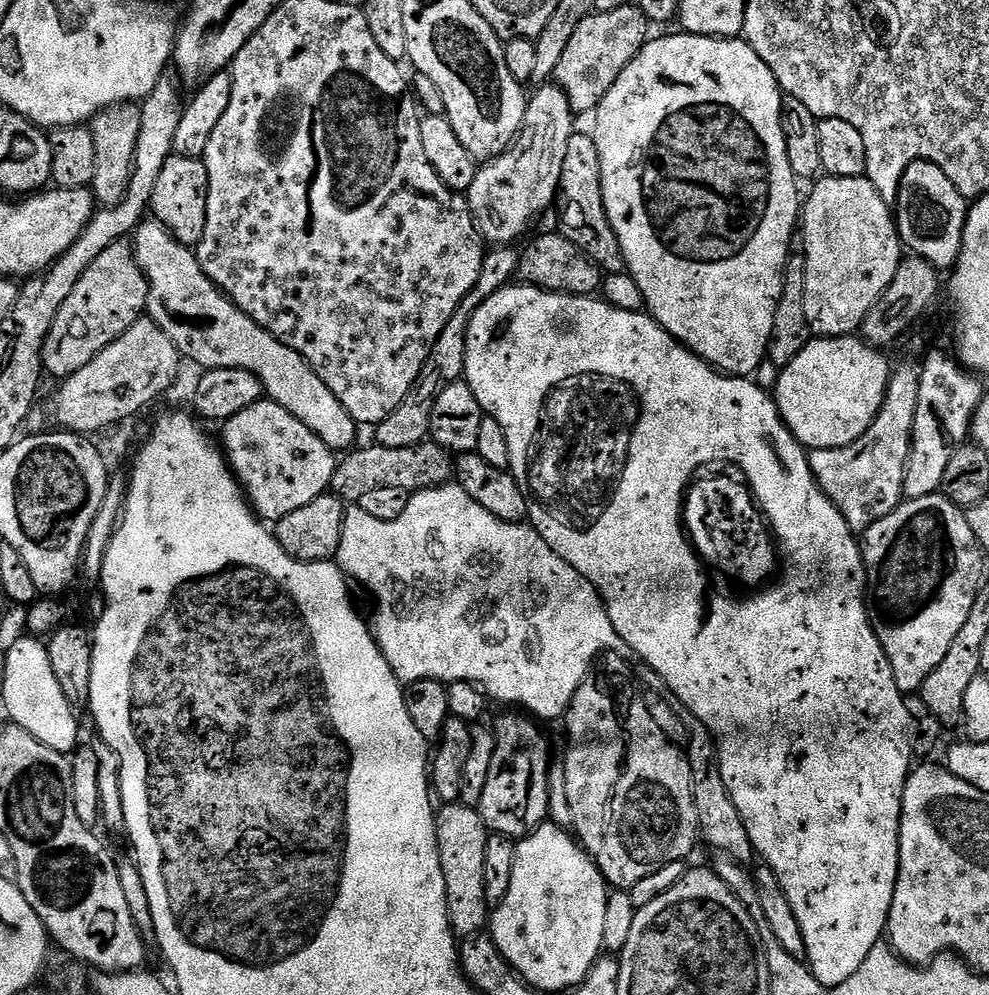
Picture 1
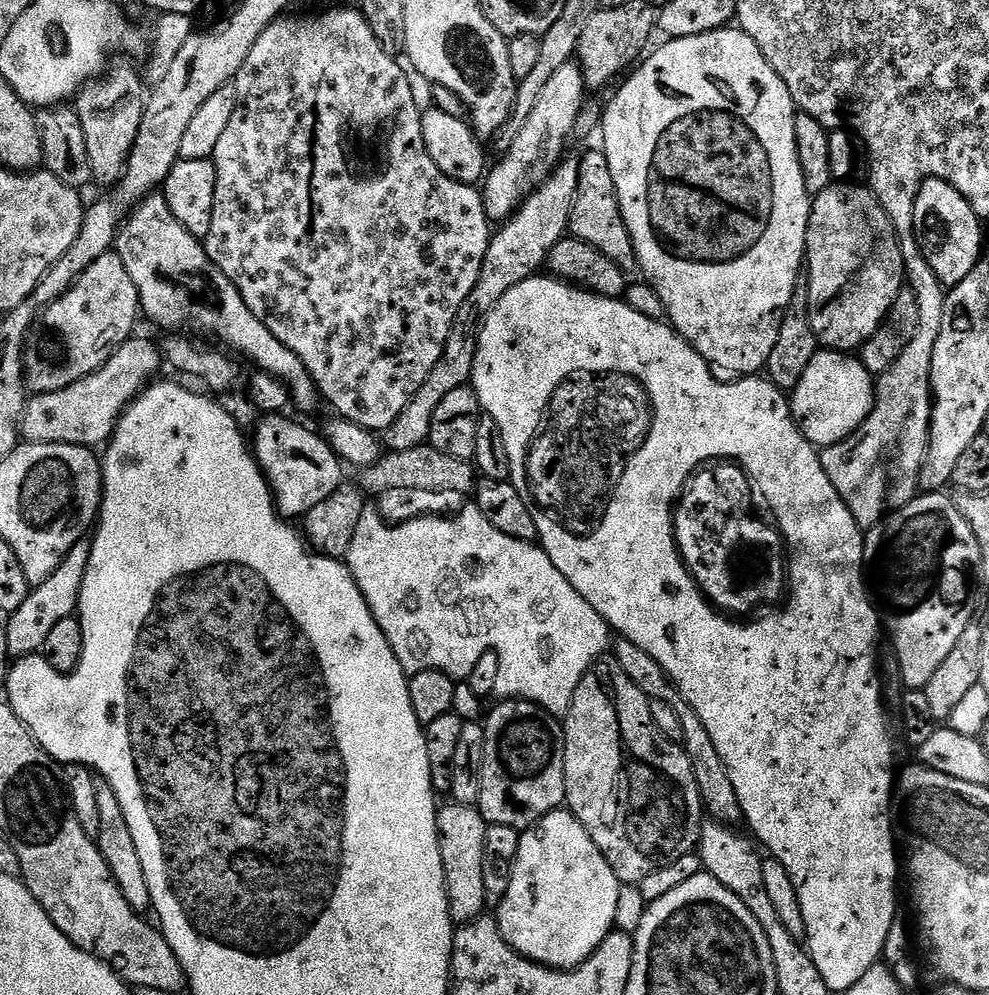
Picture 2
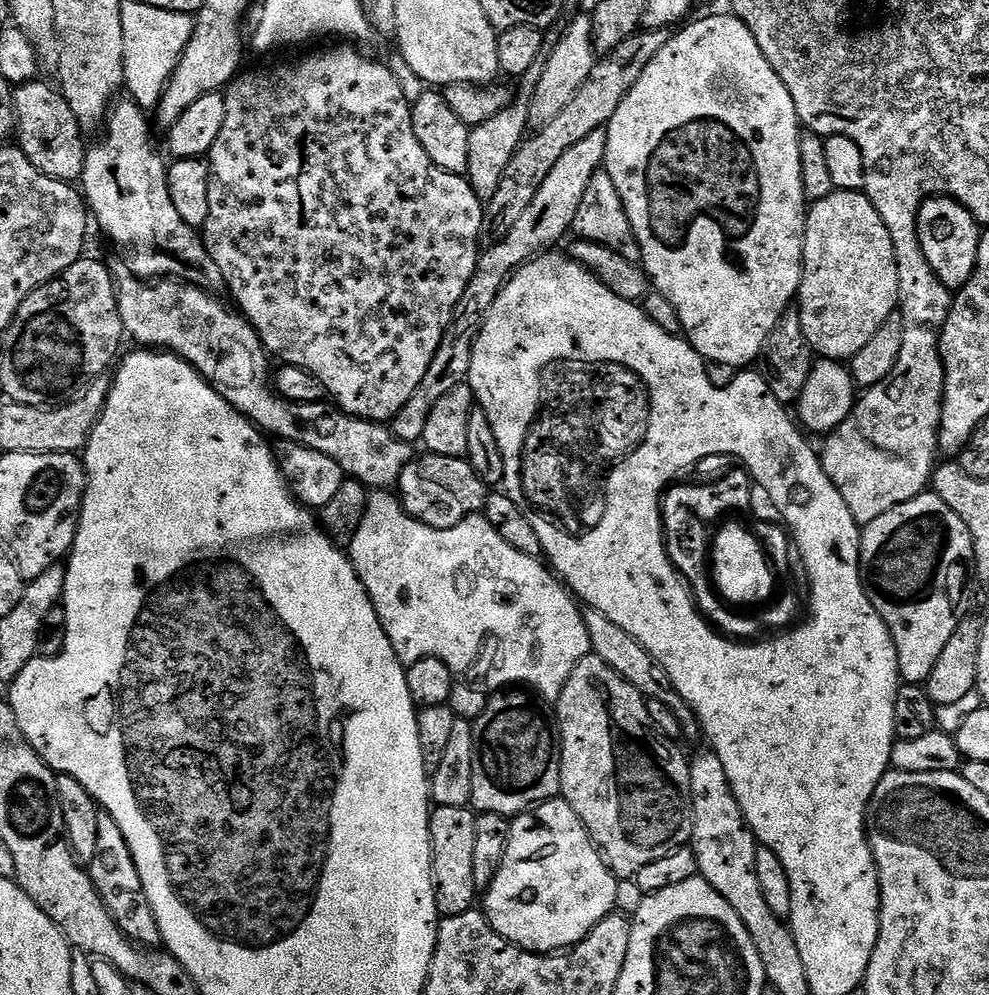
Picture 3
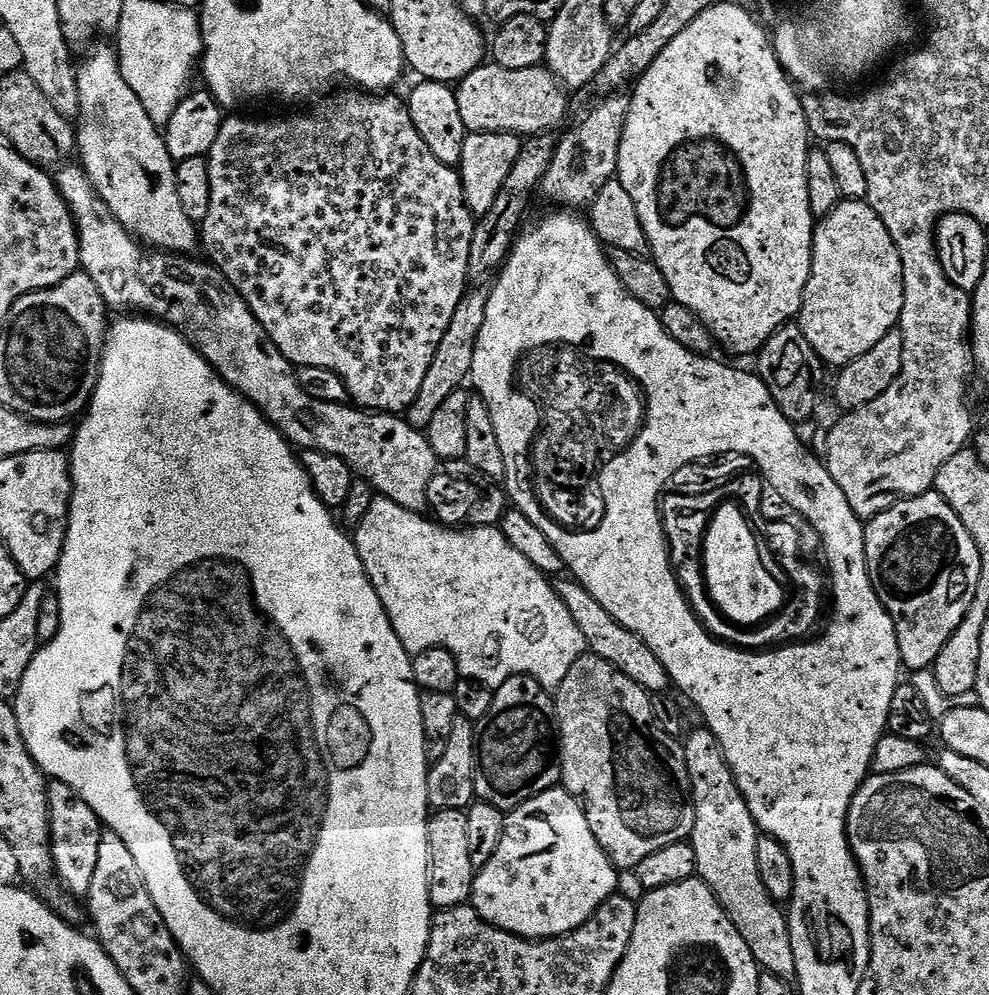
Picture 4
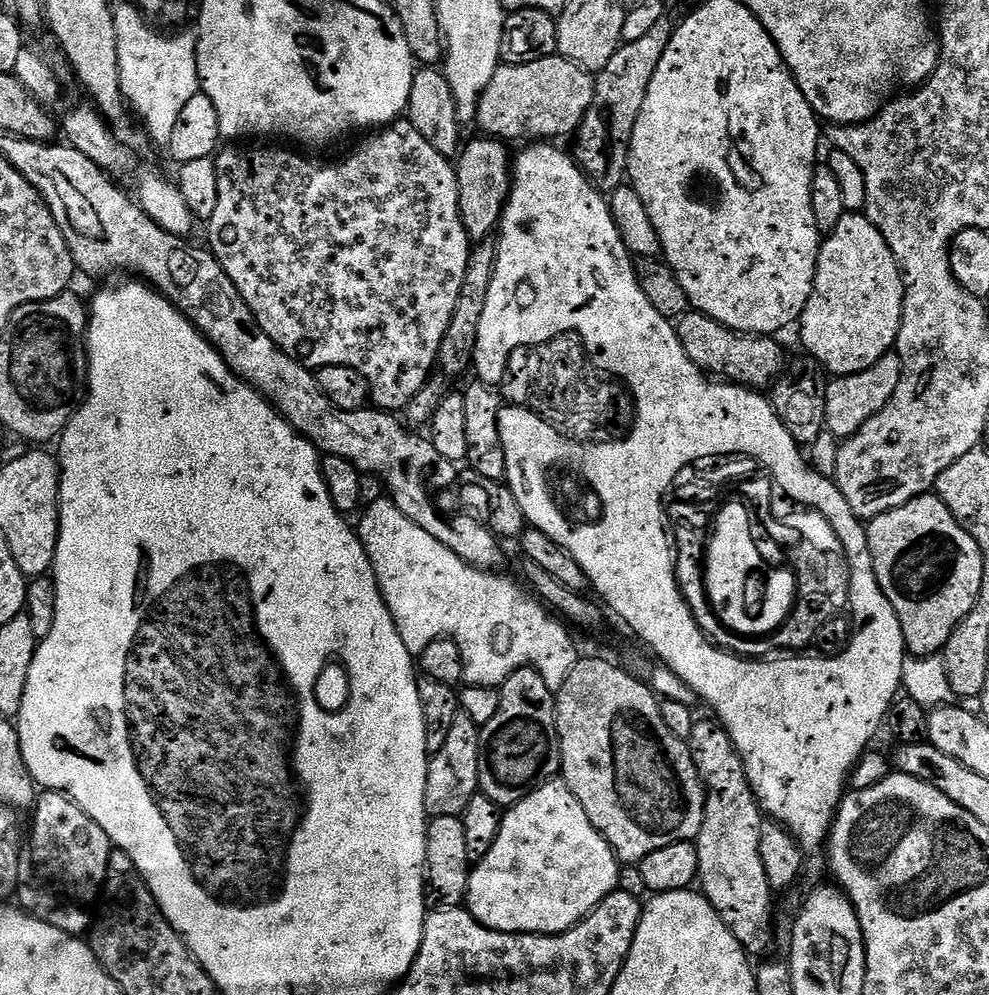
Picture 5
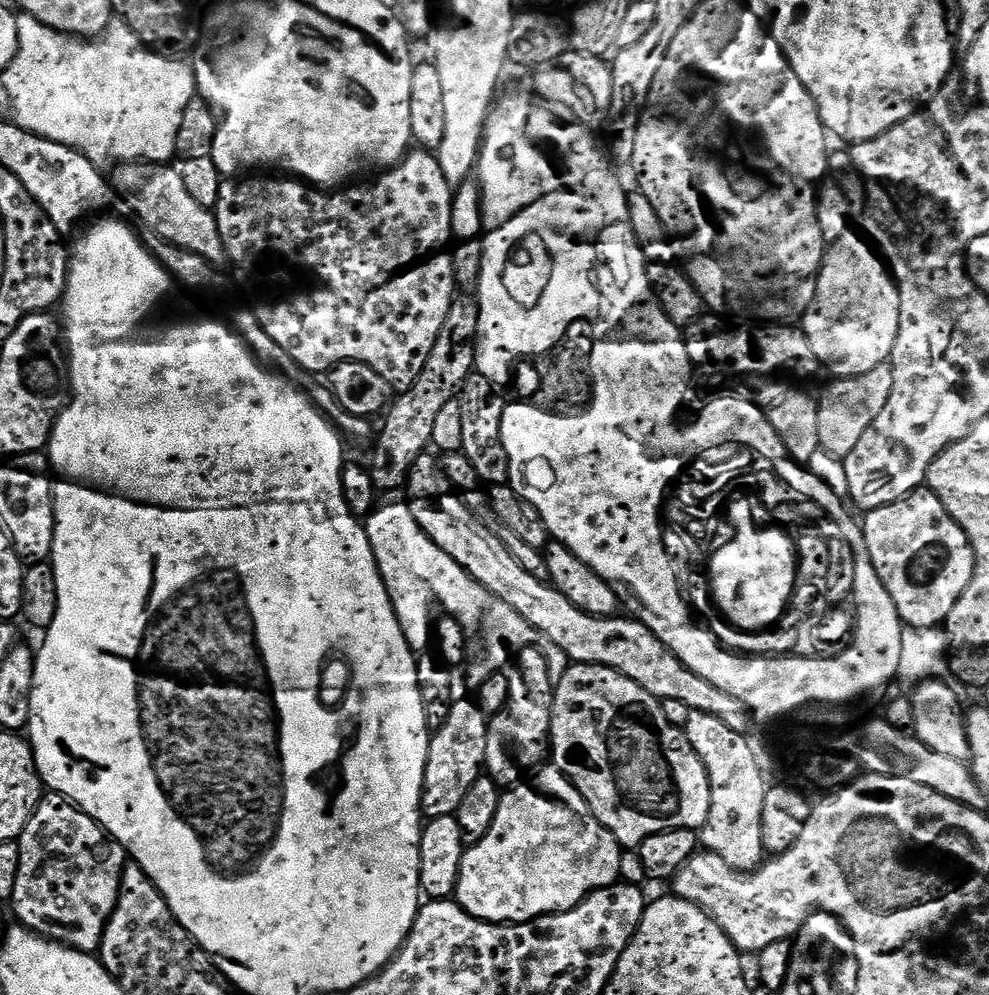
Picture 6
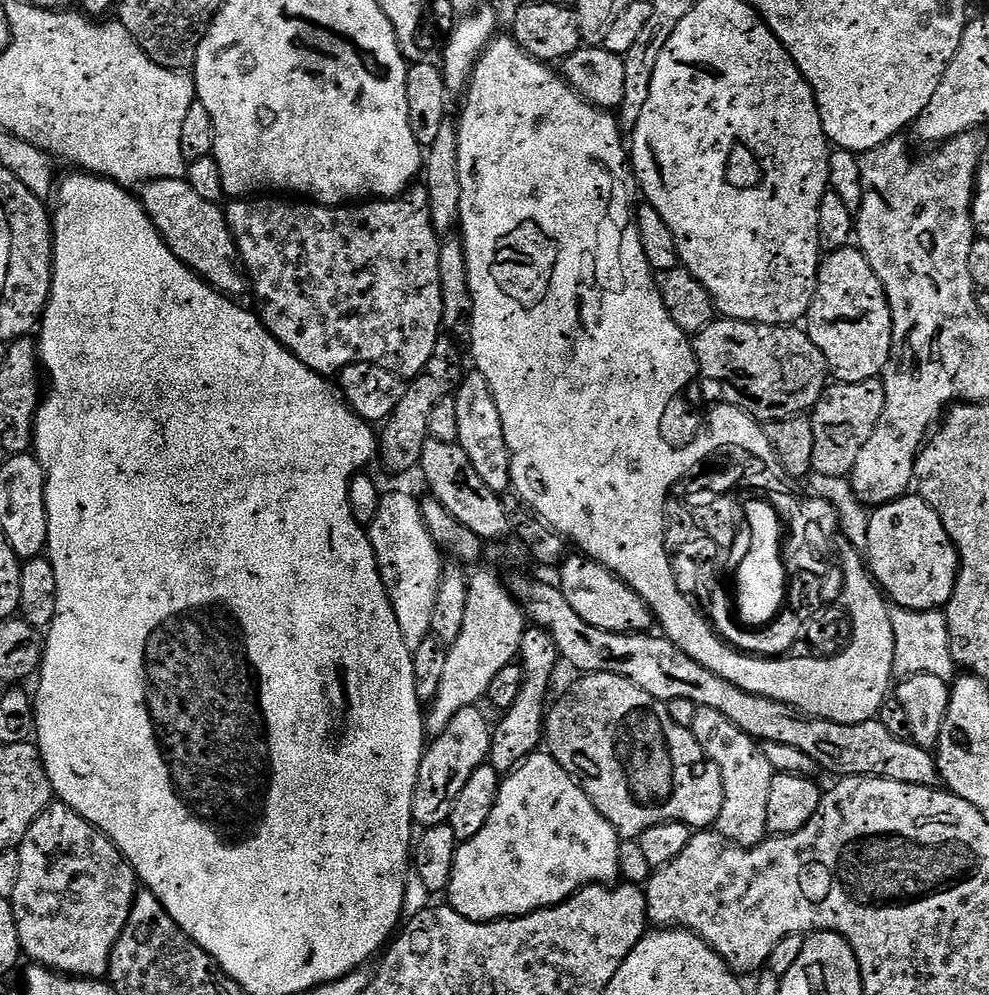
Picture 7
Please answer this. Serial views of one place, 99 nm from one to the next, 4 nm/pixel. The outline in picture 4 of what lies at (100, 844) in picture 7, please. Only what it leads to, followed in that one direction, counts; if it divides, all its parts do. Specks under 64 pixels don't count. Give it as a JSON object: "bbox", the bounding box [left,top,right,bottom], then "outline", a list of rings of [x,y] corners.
{"bbox":[48,780,102,897],"outline":[[[52,780],[48,786],[48,821],[52,831],[52,867],[59,883],[73,897],[87,897],[98,863],[102,825],[98,814],[66,782]]]}

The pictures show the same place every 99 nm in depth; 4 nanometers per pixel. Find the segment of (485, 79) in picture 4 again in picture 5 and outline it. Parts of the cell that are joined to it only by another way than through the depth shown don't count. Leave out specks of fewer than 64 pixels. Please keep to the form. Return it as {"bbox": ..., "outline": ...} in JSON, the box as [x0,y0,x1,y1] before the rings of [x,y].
{"bbox":[475,54,596,142],"outline":[[[559,54],[550,58],[538,58],[538,62],[525,64],[501,63],[494,78],[490,78],[490,86],[486,86],[480,95],[476,107],[475,127],[480,127],[485,137],[495,138],[501,142],[524,140],[523,142],[548,142],[552,136],[571,137],[580,127],[582,118],[594,98],[596,81],[593,73],[587,72],[582,66],[570,62],[565,56]]]}

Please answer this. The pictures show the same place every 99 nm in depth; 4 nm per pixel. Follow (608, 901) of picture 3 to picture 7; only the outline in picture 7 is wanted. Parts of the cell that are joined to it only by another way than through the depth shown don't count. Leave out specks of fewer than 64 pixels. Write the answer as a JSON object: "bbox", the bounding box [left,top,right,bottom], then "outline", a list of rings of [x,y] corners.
{"bbox":[446,750,621,922],"outline":[[[537,750],[526,757],[519,768],[513,768],[501,779],[500,793],[486,826],[457,847],[452,877],[446,889],[447,903],[468,920],[481,922],[526,916],[539,908],[563,904],[589,884],[607,885],[620,876],[618,850],[621,839],[614,826],[598,814],[594,802],[590,802],[572,775],[547,751]]]}

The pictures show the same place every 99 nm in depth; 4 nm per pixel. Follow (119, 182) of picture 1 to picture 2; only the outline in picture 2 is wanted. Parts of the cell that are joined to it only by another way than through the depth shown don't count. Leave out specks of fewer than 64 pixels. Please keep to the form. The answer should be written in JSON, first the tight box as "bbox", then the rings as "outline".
{"bbox":[74,67,146,185],"outline":[[[109,67],[99,78],[88,81],[74,97],[78,122],[82,122],[82,134],[86,142],[88,171],[91,179],[100,184],[115,185],[124,172],[128,155],[134,146],[138,132],[146,88],[140,85],[132,68]]]}

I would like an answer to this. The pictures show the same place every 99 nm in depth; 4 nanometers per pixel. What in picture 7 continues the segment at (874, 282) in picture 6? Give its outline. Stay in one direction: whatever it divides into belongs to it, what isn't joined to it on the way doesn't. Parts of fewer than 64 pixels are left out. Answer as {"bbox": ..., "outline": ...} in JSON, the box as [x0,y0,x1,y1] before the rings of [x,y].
{"bbox":[806,247,892,383],"outline":[[[859,247],[839,248],[823,257],[806,331],[814,346],[822,350],[829,373],[839,383],[866,382],[883,373],[892,353],[892,311],[884,287]]]}

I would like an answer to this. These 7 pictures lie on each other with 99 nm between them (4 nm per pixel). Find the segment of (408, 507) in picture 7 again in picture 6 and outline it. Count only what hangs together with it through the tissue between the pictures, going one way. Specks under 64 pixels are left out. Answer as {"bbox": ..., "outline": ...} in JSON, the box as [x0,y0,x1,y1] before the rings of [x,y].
{"bbox":[367,503,541,684],"outline":[[[407,503],[383,504],[373,508],[367,517],[368,537],[370,546],[374,550],[376,565],[382,574],[386,590],[390,594],[390,602],[394,606],[396,617],[402,626],[402,634],[406,634],[406,642],[413,652],[420,654],[429,647],[434,617],[439,612],[446,616],[452,616],[469,634],[475,634],[480,628],[480,640],[484,643],[484,657],[472,668],[472,680],[476,684],[486,683],[491,672],[498,671],[504,663],[507,665],[513,650],[531,648],[541,643],[540,632],[534,630],[534,626],[530,626],[530,622],[526,622],[522,618],[522,614],[510,610],[510,606],[506,606],[506,602],[497,600],[496,597],[490,595],[478,581],[472,580],[470,574],[466,574],[466,570],[462,570],[462,566],[458,566],[458,562],[454,562],[454,558],[450,558],[450,554],[446,554],[446,550],[438,550],[438,546],[434,546],[432,539],[420,529],[418,522],[414,522],[414,514],[410,514]]]}

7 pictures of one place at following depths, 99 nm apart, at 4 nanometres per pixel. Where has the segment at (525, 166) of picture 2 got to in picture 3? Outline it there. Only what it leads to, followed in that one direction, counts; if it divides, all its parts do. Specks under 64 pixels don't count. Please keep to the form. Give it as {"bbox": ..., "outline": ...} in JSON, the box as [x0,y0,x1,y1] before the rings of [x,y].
{"bbox":[528,16,598,122],"outline":[[[576,16],[568,24],[568,29],[560,36],[560,41],[547,53],[544,60],[544,69],[542,78],[538,78],[538,86],[532,89],[532,95],[528,101],[528,119],[529,121],[547,122],[558,118],[562,114],[562,109],[578,94],[582,82],[590,78],[590,70],[594,70],[598,53],[594,42],[592,41],[592,17]]]}

